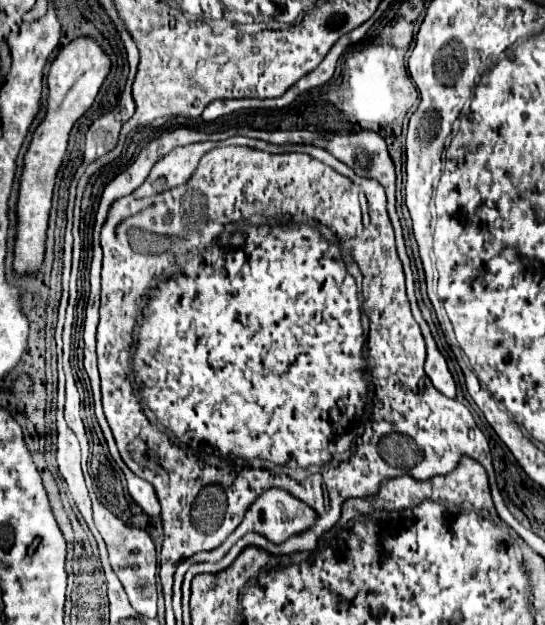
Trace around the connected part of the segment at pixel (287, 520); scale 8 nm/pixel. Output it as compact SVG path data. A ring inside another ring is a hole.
M270 488L266 490L246 512L246 518L242 520L242 524L230 534L230 538L216 550L212 552L200 552L200 554L194 554L192 558L186 560L184 566L190 566L190 564L196 564L196 562L218 562L222 556L226 556L226 552L246 534L246 532L258 532L260 536L268 538L272 544L282 544L284 540L288 540L290 536L296 536L298 532L306 532L306 528L312 528L314 522L316 522L318 514L306 506L304 502L300 502L298 498L290 496L286 490L280 490L280 488Z

